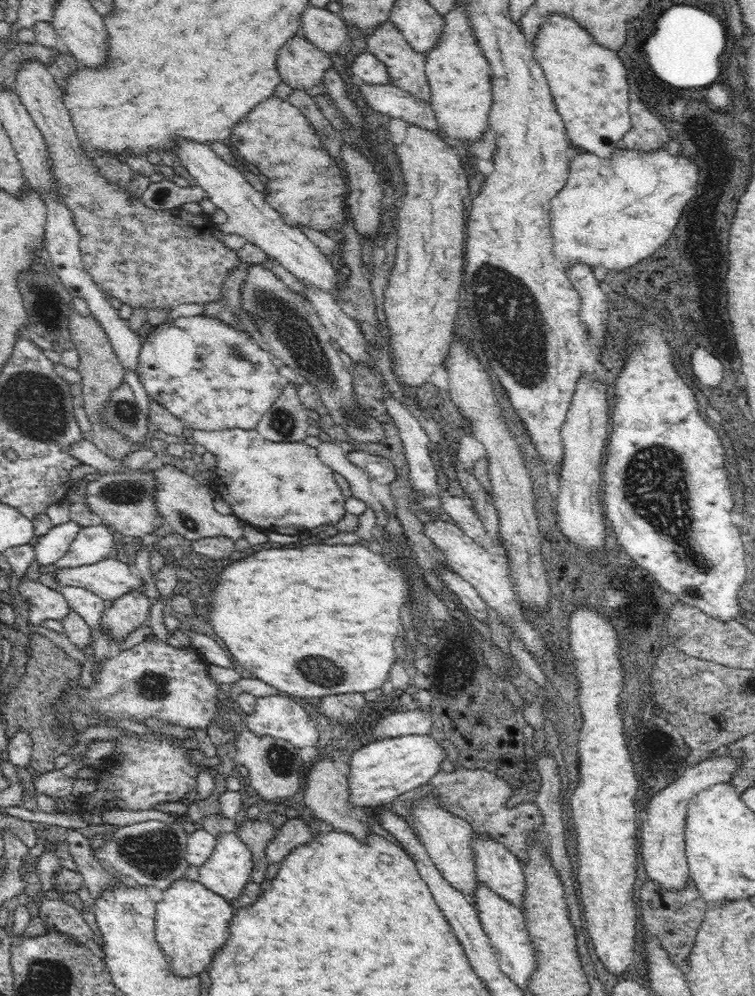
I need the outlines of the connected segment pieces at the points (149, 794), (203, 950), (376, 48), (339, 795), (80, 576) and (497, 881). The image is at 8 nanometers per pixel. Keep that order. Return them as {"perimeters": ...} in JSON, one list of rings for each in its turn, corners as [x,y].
{"perimeters":[[[[124,734],[116,740],[116,756],[122,756],[116,764],[110,764],[114,770],[110,778],[98,780],[98,790],[92,791],[90,798],[80,798],[80,806],[90,814],[100,814],[106,808],[130,808],[130,810],[148,810],[160,802],[179,801],[186,792],[194,790],[199,784],[199,770],[188,762],[188,756],[178,744],[164,740],[162,736],[138,736]]],[[[188,877],[174,881],[163,890],[163,895],[162,900],[156,903],[155,940],[167,954],[168,964],[174,968],[176,976],[198,974],[210,966],[214,950],[224,946],[234,908],[230,901]]],[[[391,20],[376,27],[375,31],[366,39],[367,52],[378,57],[378,60],[386,65],[390,75],[390,84],[412,94],[418,101],[431,102],[431,90],[425,73],[427,55],[415,51],[402,31],[398,30]]],[[[321,760],[314,766],[309,767],[307,779],[300,796],[302,796],[304,803],[310,806],[312,814],[316,818],[328,822],[336,830],[355,836],[355,840],[358,840],[360,844],[364,844],[368,840],[371,831],[368,822],[366,822],[366,815],[364,813],[352,814],[352,808],[350,808],[348,802],[349,786],[347,777],[340,772],[338,766],[334,766],[334,762]]],[[[118,559],[58,569],[54,577],[59,586],[82,587],[104,600],[115,601],[130,590],[143,589],[142,579],[135,569]]],[[[473,834],[475,873],[488,889],[525,910],[525,873],[521,860],[489,834]]]]}

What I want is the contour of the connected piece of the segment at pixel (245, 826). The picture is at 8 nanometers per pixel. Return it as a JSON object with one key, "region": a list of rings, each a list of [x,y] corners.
{"region":[[[246,819],[238,828],[234,834],[238,835],[238,838],[244,843],[247,844],[247,847],[254,852],[254,872],[258,870],[258,868],[262,868],[262,870],[266,870],[268,866],[268,861],[266,861],[266,844],[272,840],[272,836],[274,834],[270,834],[272,832],[272,826],[270,824],[266,824],[266,822],[262,822],[260,820],[252,820]]]}

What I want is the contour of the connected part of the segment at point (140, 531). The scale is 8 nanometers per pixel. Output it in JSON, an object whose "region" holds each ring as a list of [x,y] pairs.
{"region":[[[100,496],[81,498],[99,519],[113,532],[138,540],[155,529],[154,520],[160,518],[154,502],[136,502],[136,504],[118,504]]]}

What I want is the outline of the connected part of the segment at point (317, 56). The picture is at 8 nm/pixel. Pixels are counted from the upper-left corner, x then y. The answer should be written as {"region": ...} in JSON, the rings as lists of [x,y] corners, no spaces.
{"region":[[[301,35],[292,38],[278,52],[280,80],[292,90],[306,91],[318,86],[330,68],[333,67],[328,54]]]}

